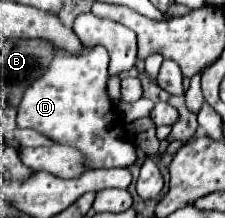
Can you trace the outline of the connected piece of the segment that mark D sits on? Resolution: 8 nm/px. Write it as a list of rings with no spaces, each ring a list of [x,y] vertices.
[[[100,45],[92,47],[90,53],[82,55],[70,55],[58,47],[54,47],[54,59],[50,61],[44,75],[40,75],[22,95],[16,111],[16,123],[18,127],[28,127],[44,137],[52,139],[58,145],[70,145],[78,149],[84,155],[84,167],[86,169],[128,169],[136,163],[136,143],[128,141],[128,133],[124,129],[124,121],[118,117],[116,107],[110,105],[108,93],[106,93],[106,81],[108,81],[108,51]]]

